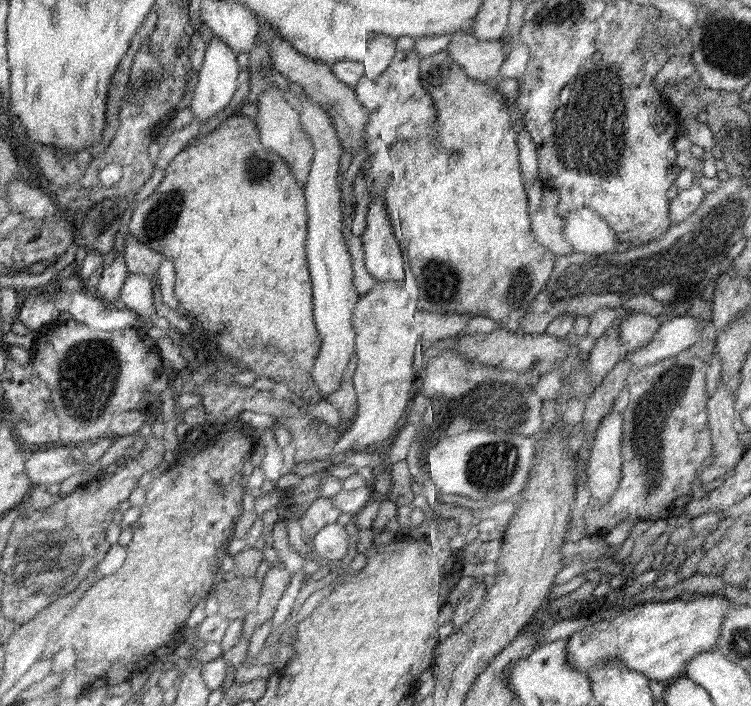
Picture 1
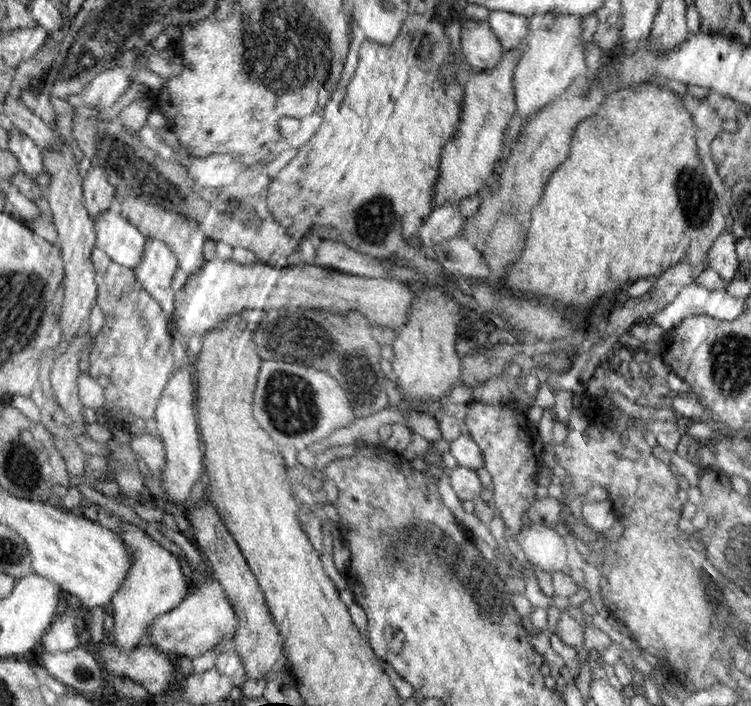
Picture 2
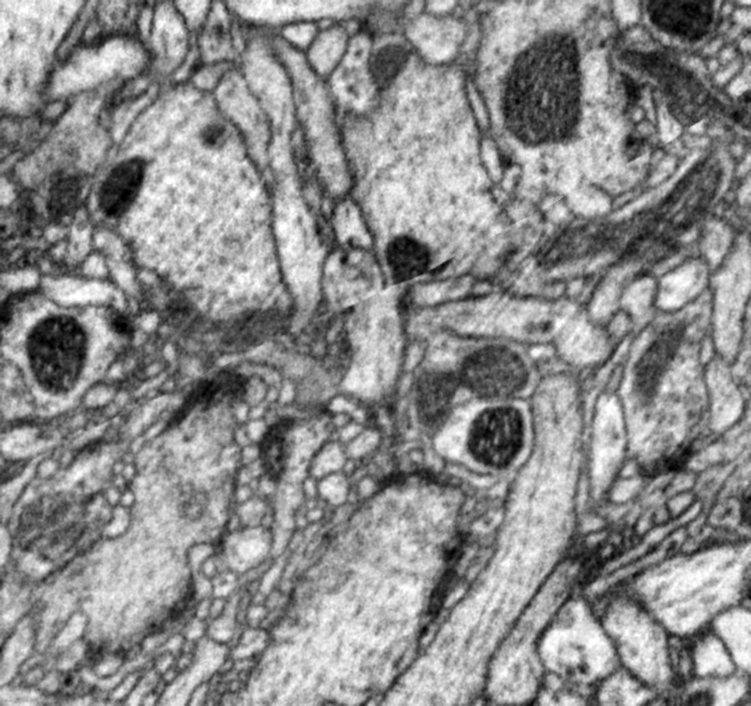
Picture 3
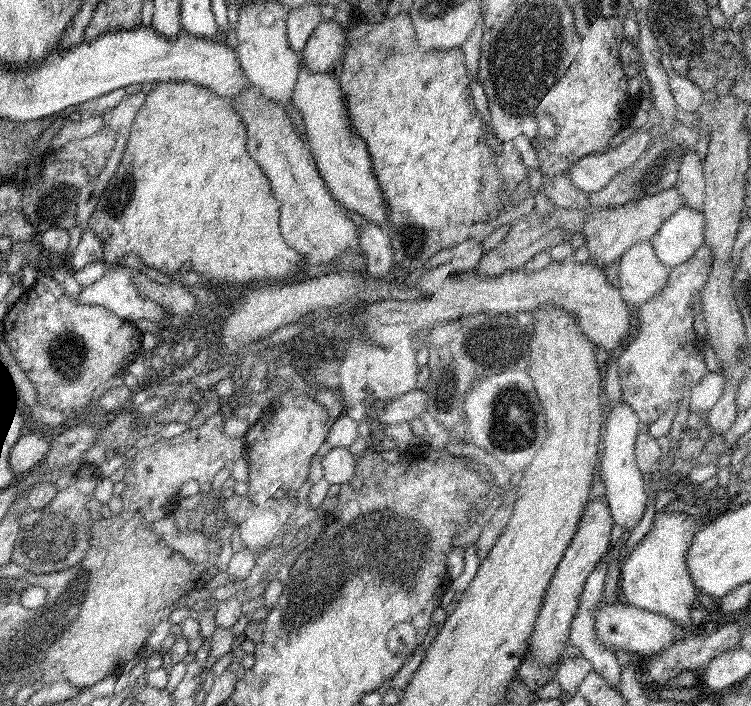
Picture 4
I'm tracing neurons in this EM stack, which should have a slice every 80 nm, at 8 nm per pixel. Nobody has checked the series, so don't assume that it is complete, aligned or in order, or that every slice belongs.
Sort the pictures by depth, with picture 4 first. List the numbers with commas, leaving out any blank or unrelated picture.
4, 2, 3, 1

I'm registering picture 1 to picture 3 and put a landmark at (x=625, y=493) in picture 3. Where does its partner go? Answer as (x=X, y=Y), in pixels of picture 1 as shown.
(x=618, y=535)

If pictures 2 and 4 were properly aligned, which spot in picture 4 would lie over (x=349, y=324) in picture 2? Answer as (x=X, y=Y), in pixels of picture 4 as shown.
(x=447, y=325)

